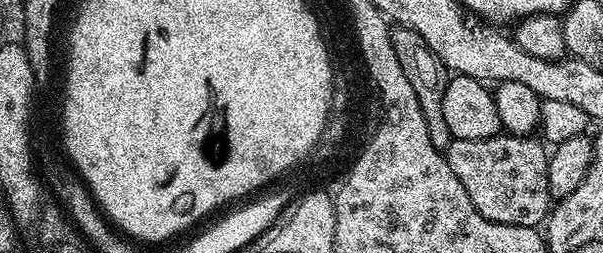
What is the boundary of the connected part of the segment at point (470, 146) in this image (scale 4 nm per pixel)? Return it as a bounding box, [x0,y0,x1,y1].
[445,133,553,228]

